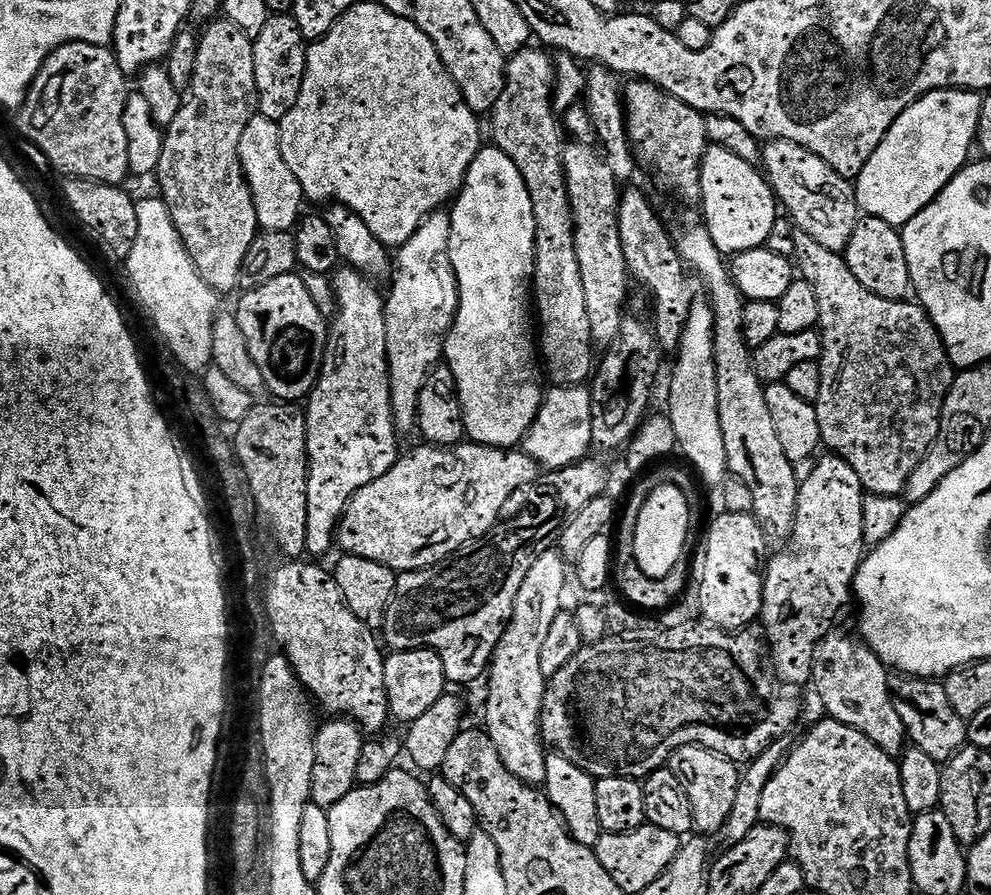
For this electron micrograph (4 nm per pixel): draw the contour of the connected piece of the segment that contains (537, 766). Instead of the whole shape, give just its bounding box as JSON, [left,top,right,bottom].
[482,550,570,786]

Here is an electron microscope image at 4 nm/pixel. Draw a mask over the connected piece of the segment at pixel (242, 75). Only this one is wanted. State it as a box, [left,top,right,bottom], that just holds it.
[155,18,260,294]

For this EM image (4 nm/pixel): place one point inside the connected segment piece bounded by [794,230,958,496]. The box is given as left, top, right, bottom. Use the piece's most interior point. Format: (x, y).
(885, 373)

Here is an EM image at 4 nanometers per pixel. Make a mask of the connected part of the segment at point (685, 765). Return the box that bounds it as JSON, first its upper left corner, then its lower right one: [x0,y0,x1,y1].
[666,744,741,834]

